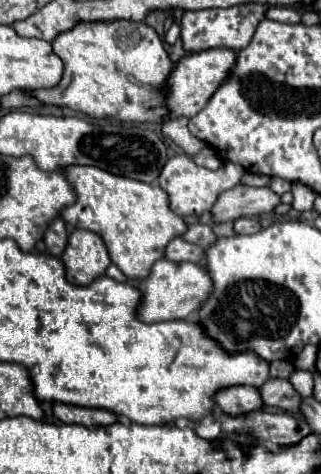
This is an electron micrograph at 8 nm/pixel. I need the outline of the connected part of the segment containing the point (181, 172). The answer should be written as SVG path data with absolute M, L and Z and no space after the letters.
M176 155L176 157L168 159L168 163L164 165L164 169L158 177L158 185L170 195L170 209L182 217L188 217L188 215L202 215L202 213L210 211L214 207L214 203L218 201L220 193L238 185L238 181L244 173L246 173L244 167L238 163L222 163L220 169L210 171L206 167L196 165L190 155Z

